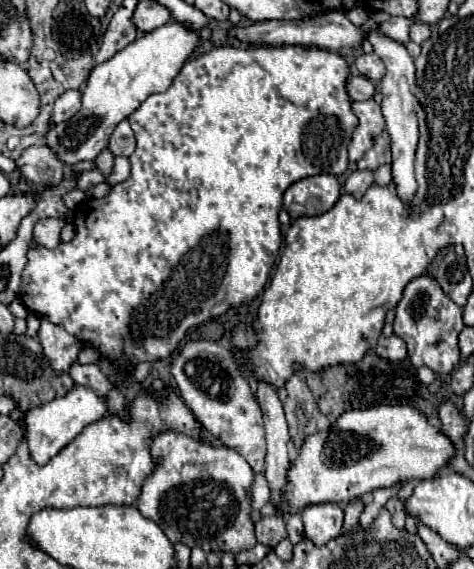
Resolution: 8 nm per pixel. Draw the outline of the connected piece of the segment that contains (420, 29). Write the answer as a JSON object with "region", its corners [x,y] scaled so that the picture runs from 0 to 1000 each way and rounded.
{"region":[[[871,40],[871,47],[867,47],[867,72],[871,76],[892,76],[892,72],[901,72],[909,65],[909,51],[905,51],[905,44],[897,44],[897,40]]]}

